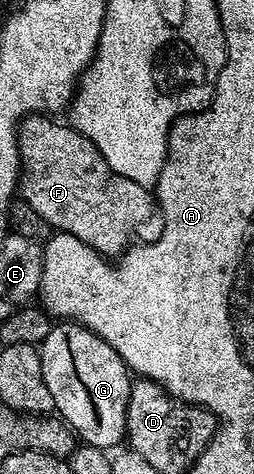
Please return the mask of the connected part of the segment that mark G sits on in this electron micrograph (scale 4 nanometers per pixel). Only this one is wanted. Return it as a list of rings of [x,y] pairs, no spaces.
[[[61,321],[50,326],[47,337],[39,344],[43,381],[51,389],[51,397],[56,414],[73,428],[76,438],[82,444],[97,447],[108,452],[117,442],[126,438],[125,414],[131,386],[131,372],[124,361],[115,353],[107,341],[103,341],[93,331],[88,331],[80,323]]]

